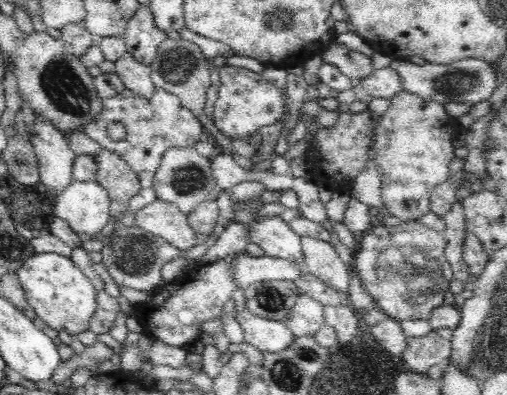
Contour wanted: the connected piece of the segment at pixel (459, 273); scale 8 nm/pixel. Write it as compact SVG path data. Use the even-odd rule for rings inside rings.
M457 200L453 204L453 208L443 217L446 227L442 231L447 239L445 249L446 259L453 269L453 278L460 281L467 280L470 275L468 266L466 266L466 263L462 259L463 245L467 231L463 208L463 202Z

